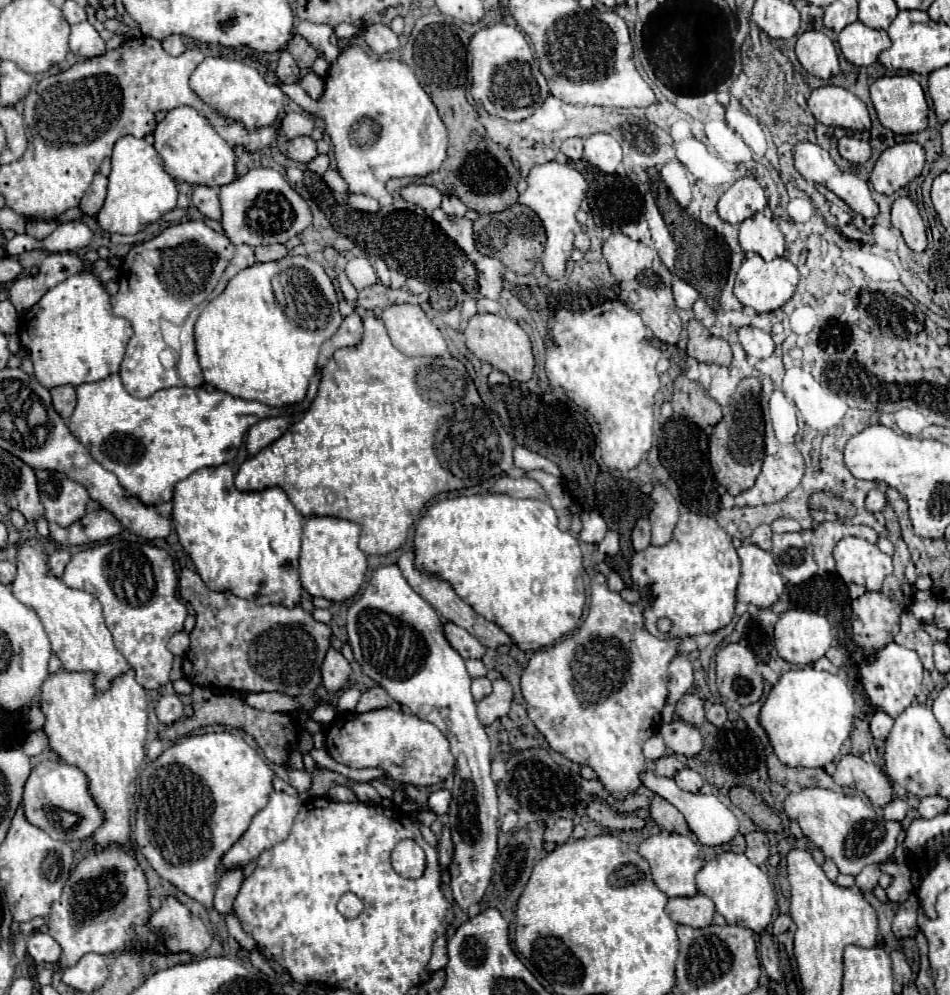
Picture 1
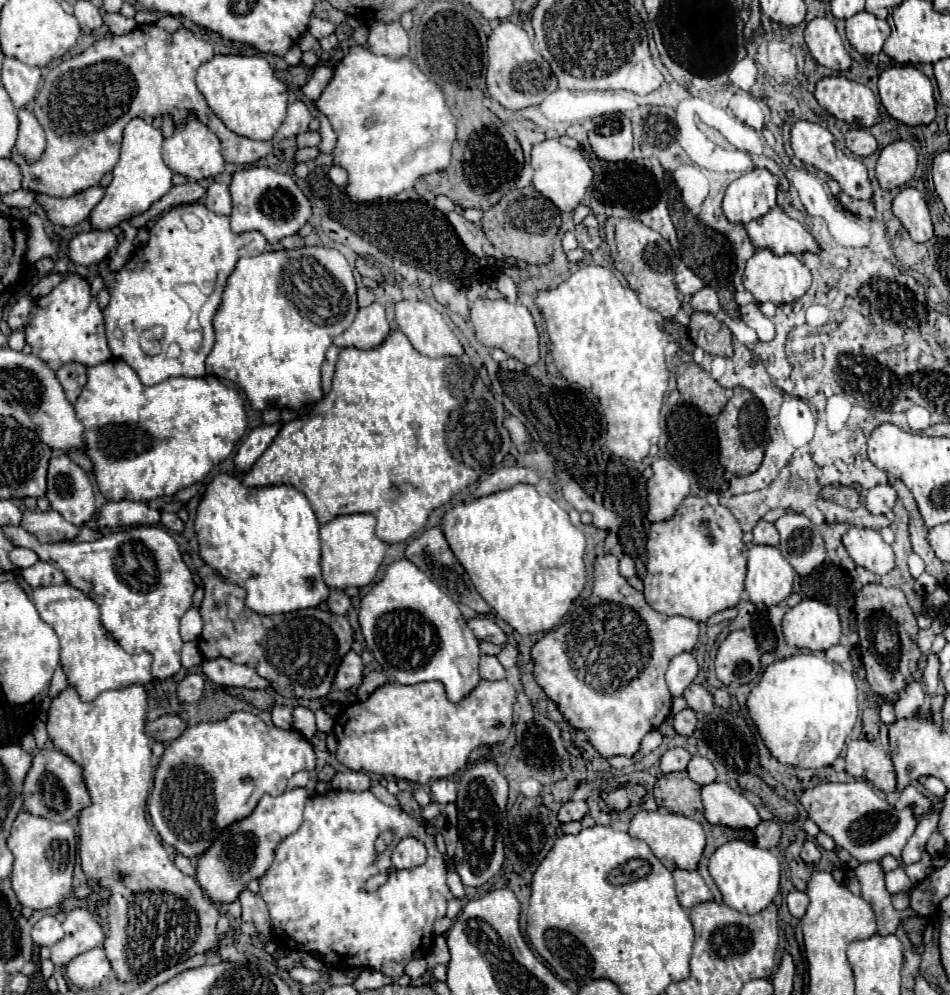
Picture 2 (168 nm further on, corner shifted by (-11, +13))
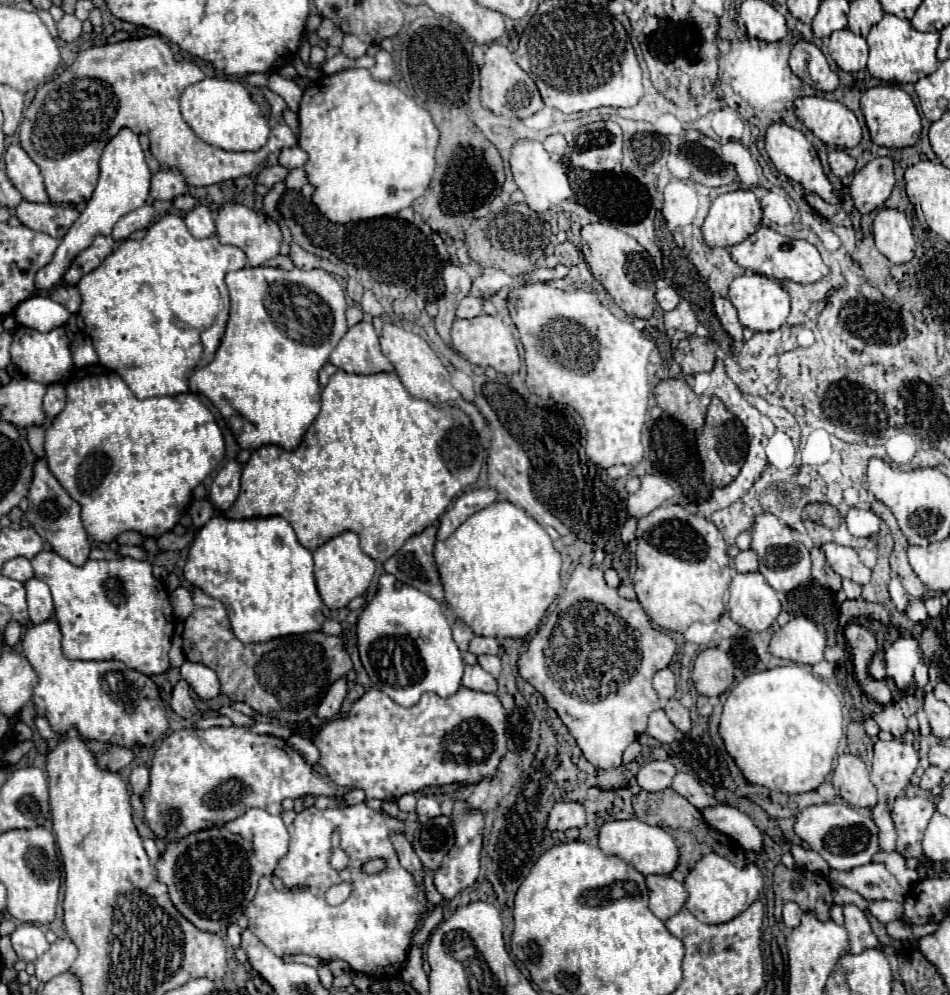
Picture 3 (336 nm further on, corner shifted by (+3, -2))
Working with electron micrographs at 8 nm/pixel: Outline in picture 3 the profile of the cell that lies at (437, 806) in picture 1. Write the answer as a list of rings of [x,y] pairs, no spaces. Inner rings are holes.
[[[418,797],[416,813],[420,817],[438,817],[440,815],[440,803],[432,797]]]

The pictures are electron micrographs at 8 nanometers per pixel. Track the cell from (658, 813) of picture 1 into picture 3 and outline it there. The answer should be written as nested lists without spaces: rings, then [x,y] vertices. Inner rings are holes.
[[[664,789],[660,793],[648,793],[648,791],[640,791],[638,795],[632,797],[632,805],[634,805],[634,813],[640,821],[644,823],[650,823],[650,825],[660,825],[660,827],[666,827],[678,835],[674,835],[676,843],[678,843],[678,849],[680,849],[680,865],[684,867],[694,867],[694,863],[706,855],[706,853],[718,853],[722,857],[728,857],[730,863],[734,863],[736,867],[744,867],[746,865],[746,853],[744,849],[730,837],[714,831],[712,827],[708,827],[702,819],[702,813],[692,807],[682,795],[678,795],[676,791],[672,789]]]

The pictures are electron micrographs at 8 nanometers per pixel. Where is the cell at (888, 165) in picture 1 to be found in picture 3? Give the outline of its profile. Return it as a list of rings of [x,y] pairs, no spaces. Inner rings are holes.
[[[890,157],[872,159],[866,167],[862,167],[852,183],[850,195],[858,213],[870,213],[878,209],[892,193],[896,179],[894,179],[894,165]]]

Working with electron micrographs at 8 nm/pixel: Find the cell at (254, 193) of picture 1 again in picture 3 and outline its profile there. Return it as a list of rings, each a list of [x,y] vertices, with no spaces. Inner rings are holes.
[[[226,203],[226,205],[222,205],[222,209],[216,215],[216,231],[218,231],[216,235],[218,235],[220,243],[240,247],[246,253],[248,263],[252,267],[264,265],[266,261],[276,257],[278,251],[280,251],[280,241],[282,241],[280,227],[272,219],[268,219],[266,215],[256,215],[254,209],[242,205],[242,203]]]

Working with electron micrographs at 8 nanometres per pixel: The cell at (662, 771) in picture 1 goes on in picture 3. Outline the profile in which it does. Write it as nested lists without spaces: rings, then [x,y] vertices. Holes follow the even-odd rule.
[[[650,761],[644,767],[640,767],[636,775],[636,783],[644,791],[662,791],[670,787],[674,775],[676,769],[670,761]]]

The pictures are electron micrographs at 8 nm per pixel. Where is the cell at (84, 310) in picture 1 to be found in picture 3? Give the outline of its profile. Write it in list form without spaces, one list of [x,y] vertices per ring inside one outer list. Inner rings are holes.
[[[18,327],[14,331],[10,355],[12,355],[12,363],[20,369],[20,373],[24,373],[32,381],[60,383],[62,379],[66,379],[70,375],[68,371],[72,367],[72,353],[68,347],[68,337],[66,337],[64,327],[56,327],[50,333],[40,333],[40,331],[28,329],[28,327]]]

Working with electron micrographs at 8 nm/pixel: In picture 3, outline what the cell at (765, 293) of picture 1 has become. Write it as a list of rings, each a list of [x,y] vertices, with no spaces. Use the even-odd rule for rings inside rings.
[[[744,273],[734,283],[730,285],[728,299],[738,311],[742,327],[756,331],[756,333],[766,333],[766,331],[776,331],[780,329],[790,313],[790,297],[786,289],[782,287],[781,282],[775,279],[768,279],[758,273]]]

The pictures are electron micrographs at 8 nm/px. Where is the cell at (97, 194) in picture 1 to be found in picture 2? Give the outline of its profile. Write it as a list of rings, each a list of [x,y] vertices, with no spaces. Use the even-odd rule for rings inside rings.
[[[100,184],[70,196],[70,198],[50,198],[44,194],[36,194],[36,200],[46,208],[48,218],[60,226],[74,226],[86,220],[92,208],[104,198],[104,188]]]

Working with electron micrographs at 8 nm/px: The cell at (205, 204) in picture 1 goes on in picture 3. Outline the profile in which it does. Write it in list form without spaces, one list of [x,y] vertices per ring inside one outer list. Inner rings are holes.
[[[196,205],[192,211],[186,213],[184,221],[186,221],[190,235],[196,239],[204,239],[204,237],[210,237],[216,233],[214,213],[206,205]]]

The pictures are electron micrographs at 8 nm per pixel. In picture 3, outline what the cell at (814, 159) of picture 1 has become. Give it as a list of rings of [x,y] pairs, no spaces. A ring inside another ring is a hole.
[[[772,123],[766,133],[764,133],[764,149],[770,157],[770,161],[774,163],[774,167],[778,169],[778,173],[786,175],[788,179],[800,183],[806,191],[820,195],[824,201],[828,203],[838,203],[840,197],[836,193],[836,189],[832,187],[832,183],[828,181],[828,177],[822,171],[820,159],[816,155],[816,149],[812,147],[812,143],[802,135],[802,131],[788,127],[786,123]]]

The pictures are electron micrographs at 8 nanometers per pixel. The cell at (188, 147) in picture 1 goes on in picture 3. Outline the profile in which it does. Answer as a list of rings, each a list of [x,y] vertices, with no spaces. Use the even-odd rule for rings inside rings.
[[[158,171],[156,175],[152,175],[152,187],[150,187],[152,199],[172,201],[178,195],[184,195],[184,191],[186,191],[186,181],[184,181],[182,173]]]

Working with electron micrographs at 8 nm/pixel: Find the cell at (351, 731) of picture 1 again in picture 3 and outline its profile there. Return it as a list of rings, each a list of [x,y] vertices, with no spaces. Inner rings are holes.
[[[460,687],[456,695],[446,699],[424,693],[420,703],[414,707],[402,707],[394,703],[384,691],[368,689],[350,709],[348,717],[328,721],[320,733],[314,737],[314,745],[320,751],[320,765],[326,769],[330,781],[346,789],[362,789],[366,799],[380,799],[390,801],[398,799],[406,793],[416,793],[424,787],[438,787],[438,785],[472,785],[480,783],[488,777],[494,777],[498,771],[498,763],[506,753],[506,715],[500,699],[492,693],[472,691],[468,687]]]

